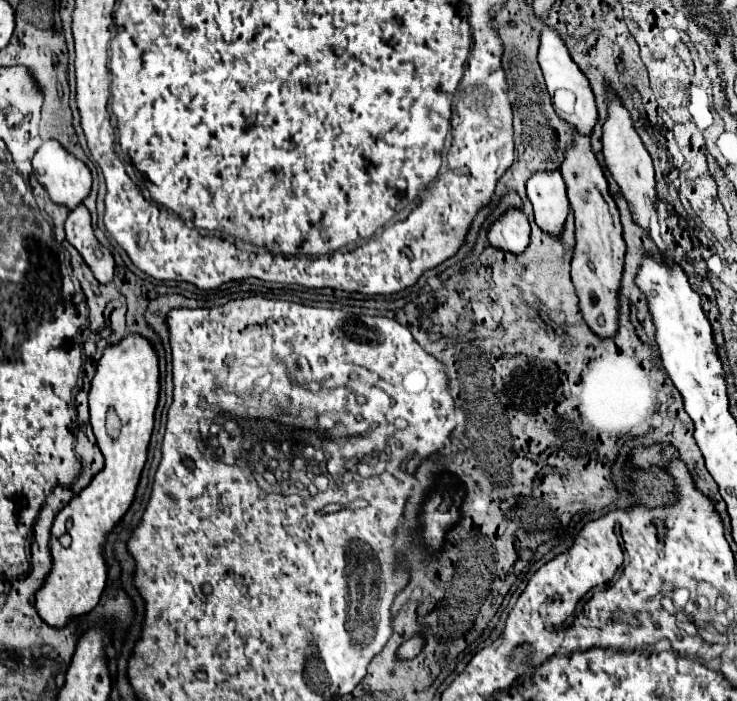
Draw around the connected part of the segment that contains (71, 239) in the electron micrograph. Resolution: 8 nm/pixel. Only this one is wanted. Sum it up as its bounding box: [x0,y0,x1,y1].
[66,205,114,285]

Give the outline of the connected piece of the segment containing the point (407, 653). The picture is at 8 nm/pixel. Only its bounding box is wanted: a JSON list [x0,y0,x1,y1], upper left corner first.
[396,637,424,661]

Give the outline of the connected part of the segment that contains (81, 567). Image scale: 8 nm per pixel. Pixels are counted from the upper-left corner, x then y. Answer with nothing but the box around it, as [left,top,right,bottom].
[34,335,160,629]

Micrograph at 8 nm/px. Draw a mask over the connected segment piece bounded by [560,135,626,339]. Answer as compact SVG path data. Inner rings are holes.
M574 135L574 147L566 153L560 173L568 187L568 199L576 217L576 251L572 259L572 283L576 287L578 305L590 331L600 339L610 339L618 331L618 295L622 287L626 243L614 199L608 193L604 171L590 151L590 139Z

